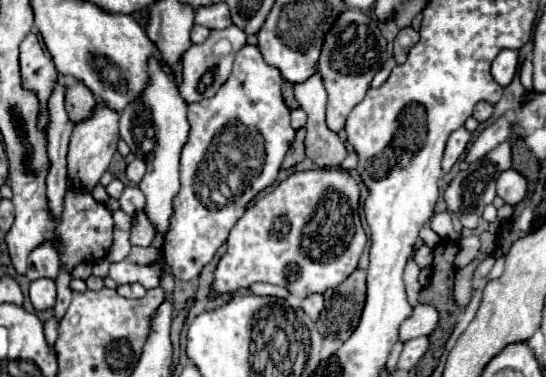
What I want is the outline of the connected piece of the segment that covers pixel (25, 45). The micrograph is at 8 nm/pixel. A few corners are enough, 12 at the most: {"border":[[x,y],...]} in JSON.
{"border":[[35,30],[21,42],[23,90],[39,98],[47,132],[47,98],[59,76]]}

